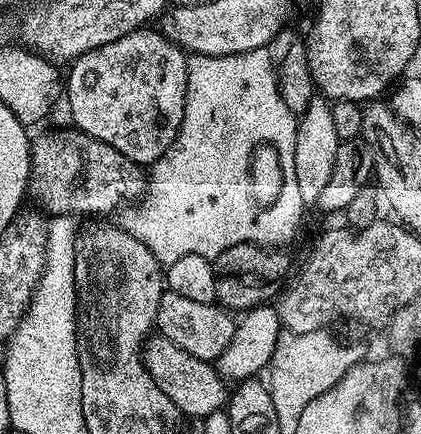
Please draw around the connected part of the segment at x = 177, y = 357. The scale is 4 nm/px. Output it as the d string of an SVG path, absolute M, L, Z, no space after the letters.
M157 334L150 337L143 349L142 358L149 375L182 415L204 418L222 409L228 401L229 390L211 362L204 362L185 352L175 343Z

